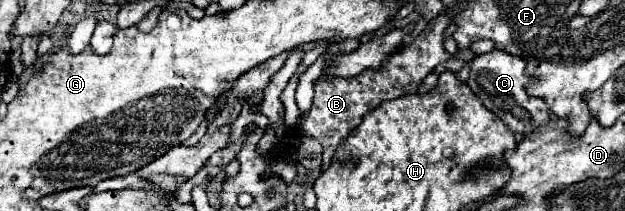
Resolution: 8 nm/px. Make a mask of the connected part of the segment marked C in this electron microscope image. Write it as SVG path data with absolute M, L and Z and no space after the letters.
M500 50L480 54L470 62L470 76L468 86L476 94L476 98L492 110L498 118L504 118L504 124L518 136L524 138L528 132L532 132L536 126L548 122L552 118L548 104L542 98L534 98L526 92L526 84L530 82L530 76L524 72L524 60L512 54L504 54Z

